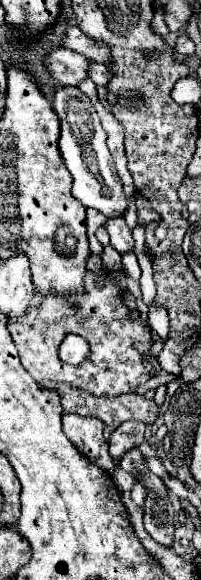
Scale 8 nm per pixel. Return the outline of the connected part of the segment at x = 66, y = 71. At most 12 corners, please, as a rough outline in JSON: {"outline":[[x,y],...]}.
{"outline":[[58,47],[44,67],[56,83],[78,85],[86,79],[88,61]]}

